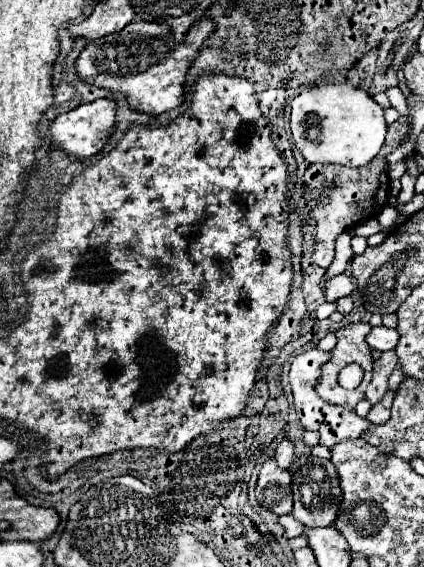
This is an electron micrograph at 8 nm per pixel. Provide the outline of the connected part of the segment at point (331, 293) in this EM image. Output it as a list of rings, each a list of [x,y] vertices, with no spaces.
[[[339,274],[339,276],[333,276],[327,280],[323,292],[325,292],[325,302],[337,302],[343,296],[351,296],[353,284],[351,284],[349,276]]]

